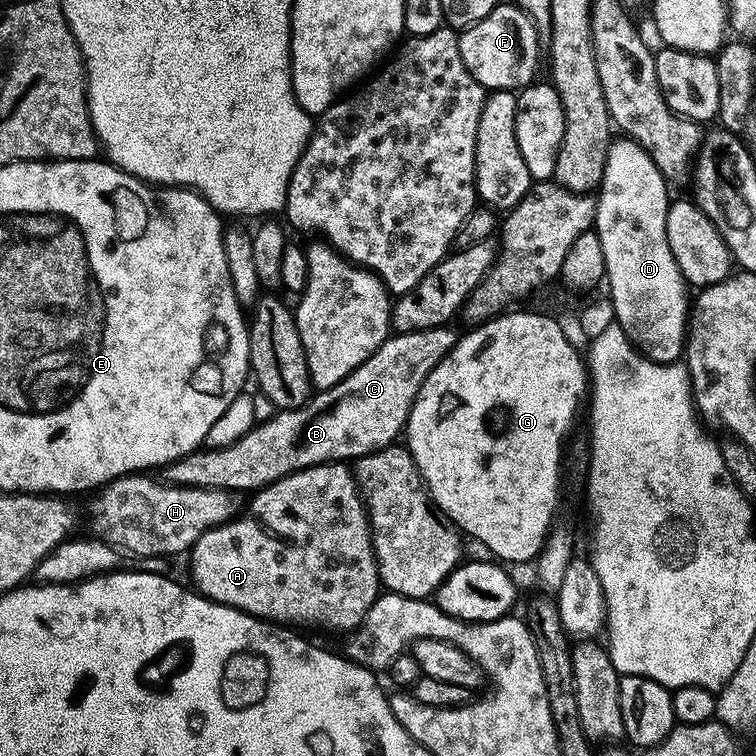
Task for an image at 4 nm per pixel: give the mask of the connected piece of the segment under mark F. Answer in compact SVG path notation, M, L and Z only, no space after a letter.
M497 3L496 8L482 18L482 22L474 22L474 26L463 29L459 37L458 50L462 54L462 62L466 62L466 70L470 70L485 90L511 92L526 88L537 79L542 36L537 32L532 17L519 3Z

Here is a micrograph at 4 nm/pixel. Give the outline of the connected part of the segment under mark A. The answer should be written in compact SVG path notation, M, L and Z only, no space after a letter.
M333 462L316 464L312 468L304 468L301 472L292 472L288 476L284 476L280 481L286 484L286 494L298 494L300 500L300 520L302 520L302 534L298 534L298 542L272 532L266 527L266 522L262 518L262 514L258 512L250 512L250 514L237 515L231 520L227 520L225 524L219 524L217 528L211 528L206 534L202 534L202 538L198 538L198 542L190 550L192 556L192 580L195 591L200 595L208 597L210 600L216 601L217 604L228 604L232 608L237 608L239 612L248 612L252 616L257 616L259 620L275 622L281 626L300 626L296 624L317 624L320 628L329 628L332 632L348 632L359 629L364 623L364 616L370 610L370 606L376 601L378 595L378 573L376 571L376 553L372 547L373 529L370 527L369 509L366 507L365 501L360 498L360 488L356 485L356 480L352 477L352 472L348 469L349 465L344 462Z

